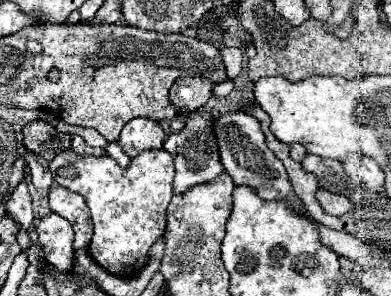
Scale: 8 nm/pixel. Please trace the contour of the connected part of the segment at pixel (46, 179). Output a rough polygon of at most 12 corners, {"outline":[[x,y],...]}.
{"outline":[[32,153],[28,159],[32,183],[38,189],[50,189],[52,175],[38,165]]}

